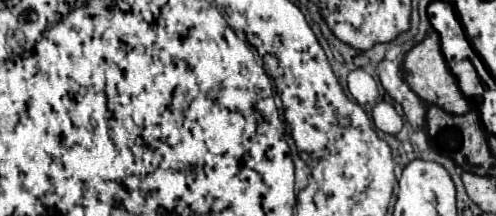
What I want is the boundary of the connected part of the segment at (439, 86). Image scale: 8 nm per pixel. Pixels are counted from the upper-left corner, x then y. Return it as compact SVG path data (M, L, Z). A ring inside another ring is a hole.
M430 31L426 35L426 39L422 43L418 43L416 47L412 47L408 51L408 55L404 57L404 79L410 85L410 89L426 103L438 105L452 115L464 115L468 111L468 101L460 93L456 79L452 77L452 73L444 61L444 55L440 49L440 39L438 39L436 31Z

